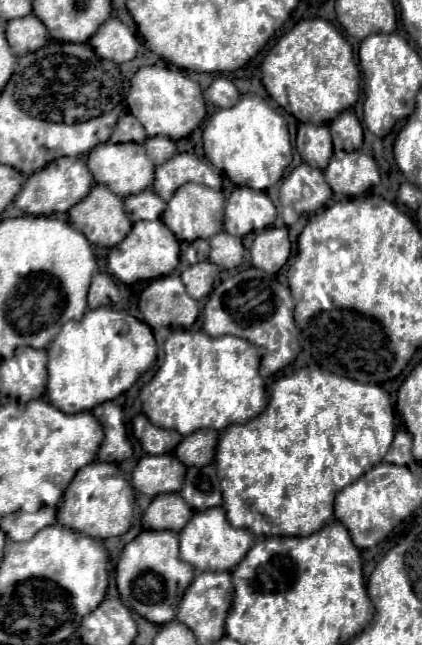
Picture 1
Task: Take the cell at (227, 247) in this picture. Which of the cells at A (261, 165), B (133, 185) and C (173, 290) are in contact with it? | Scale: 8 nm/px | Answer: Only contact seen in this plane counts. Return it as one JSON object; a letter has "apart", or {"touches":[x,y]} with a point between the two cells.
{"A":"apart","B":"apart","C":"apart"}

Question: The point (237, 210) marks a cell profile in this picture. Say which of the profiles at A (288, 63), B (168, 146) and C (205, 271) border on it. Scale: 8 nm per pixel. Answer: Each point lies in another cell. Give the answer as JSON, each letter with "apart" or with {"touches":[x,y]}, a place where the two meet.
{"A":"apart","B":"apart","C":"apart"}

